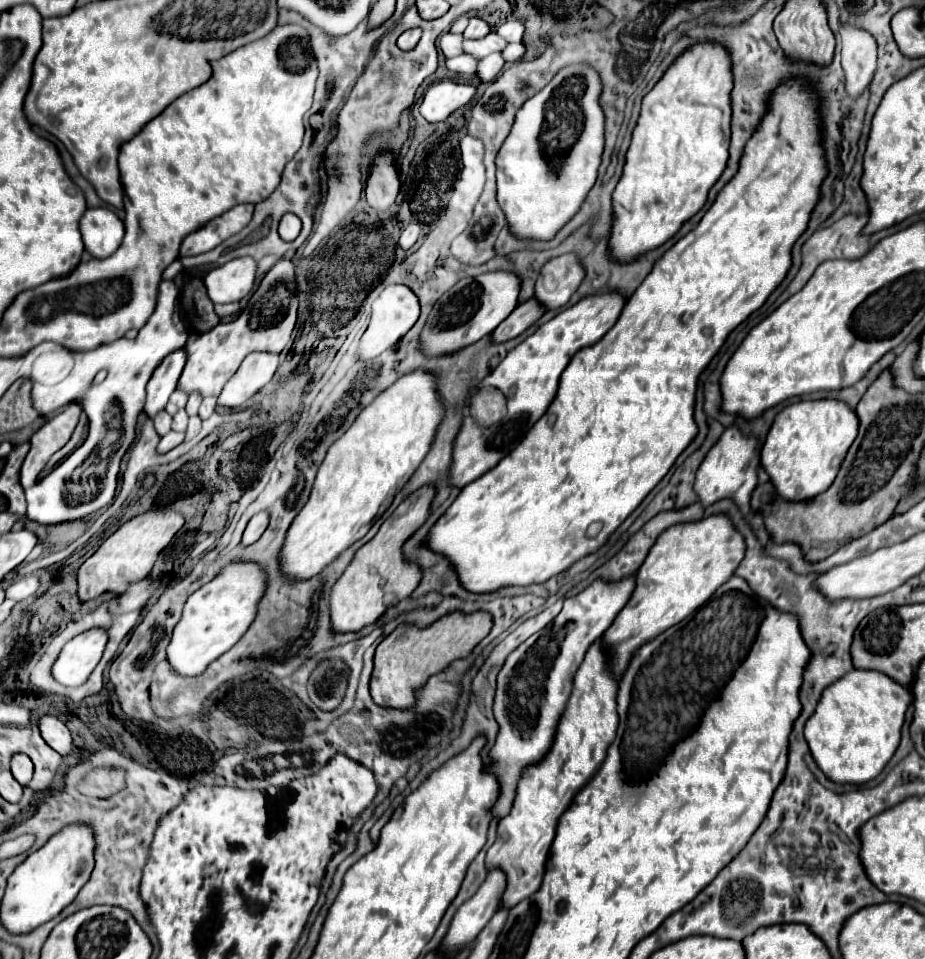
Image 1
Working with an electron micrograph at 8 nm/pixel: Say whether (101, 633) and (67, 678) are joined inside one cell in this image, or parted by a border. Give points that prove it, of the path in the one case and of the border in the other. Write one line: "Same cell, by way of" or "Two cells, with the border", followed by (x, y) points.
Same cell, by way of (79, 654)

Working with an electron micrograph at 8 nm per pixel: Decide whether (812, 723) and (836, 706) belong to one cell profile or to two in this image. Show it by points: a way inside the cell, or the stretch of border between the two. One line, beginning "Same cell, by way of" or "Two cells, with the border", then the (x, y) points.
Same cell, by way of (825, 714)

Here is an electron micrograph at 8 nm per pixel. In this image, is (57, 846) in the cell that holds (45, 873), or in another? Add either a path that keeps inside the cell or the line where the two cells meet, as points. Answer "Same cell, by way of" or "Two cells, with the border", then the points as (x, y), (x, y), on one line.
Same cell, by way of (45, 864)

